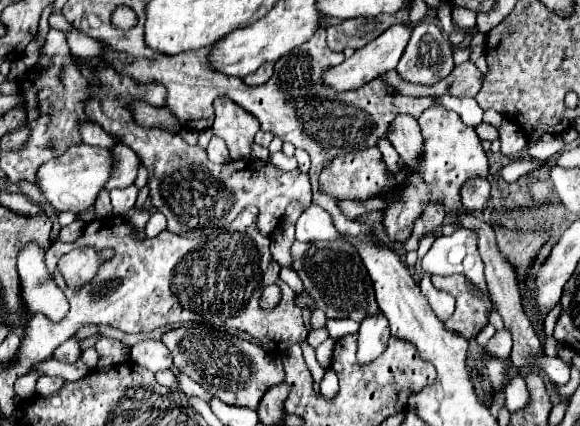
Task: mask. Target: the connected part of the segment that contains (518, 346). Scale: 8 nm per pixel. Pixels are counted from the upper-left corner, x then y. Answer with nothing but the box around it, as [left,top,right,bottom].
[460,216,540,366]

